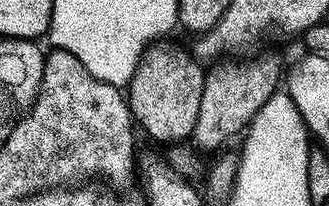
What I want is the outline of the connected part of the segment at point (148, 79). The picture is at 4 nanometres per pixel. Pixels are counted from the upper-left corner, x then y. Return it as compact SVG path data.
M161 39L156 43L149 46L146 49L144 55L139 59L139 67L135 67L135 75L129 81L127 86L127 100L129 103L129 111L133 114L133 120L136 128L141 129L150 137L153 141L185 141L188 142L192 138L193 132L195 131L195 119L199 119L199 102L203 100L203 87L205 86L205 74L206 68L202 65L202 62L198 58L194 57L192 52L185 51L180 53L173 45L168 45L168 40Z

